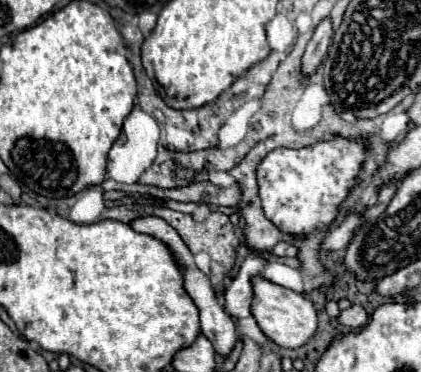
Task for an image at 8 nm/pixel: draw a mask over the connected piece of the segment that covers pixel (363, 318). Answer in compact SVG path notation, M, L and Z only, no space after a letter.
M352 305L350 309L342 311L340 317L338 317L338 323L352 327L352 329L362 329L368 321L370 321L370 317L368 317L368 313L362 305Z

